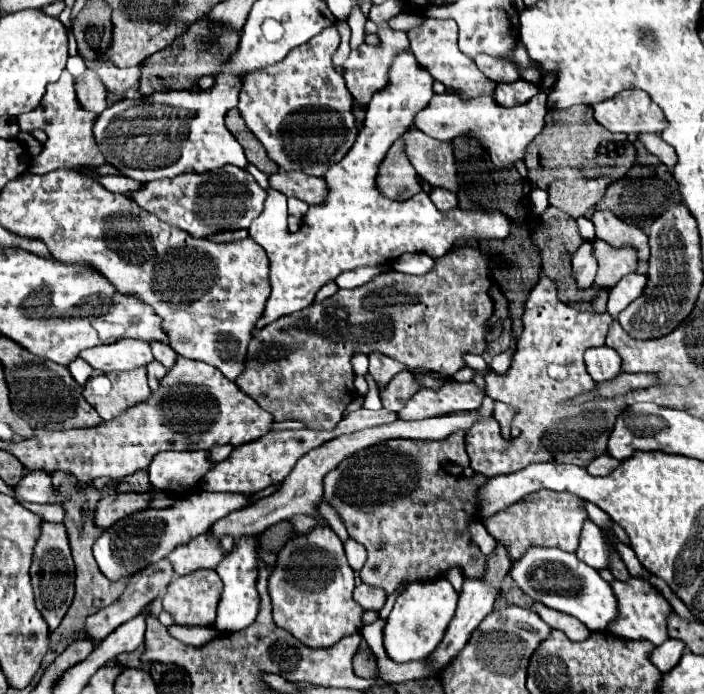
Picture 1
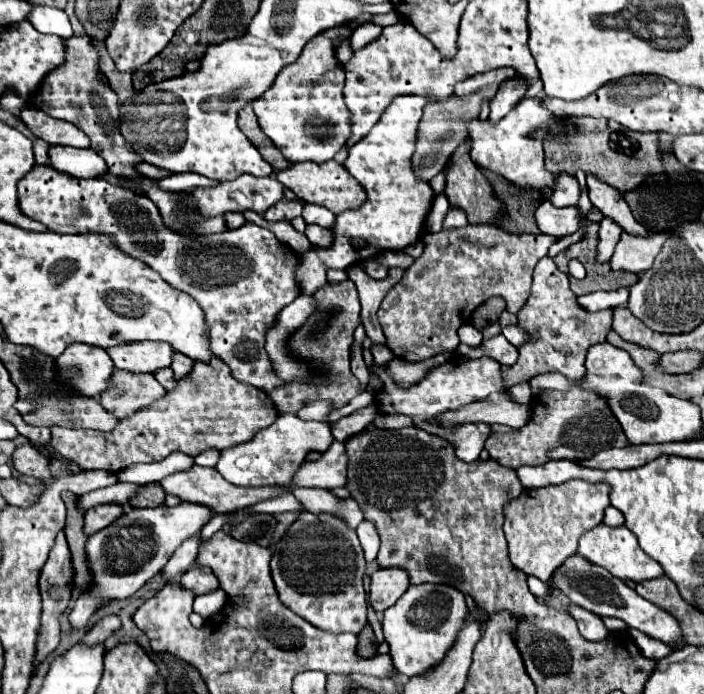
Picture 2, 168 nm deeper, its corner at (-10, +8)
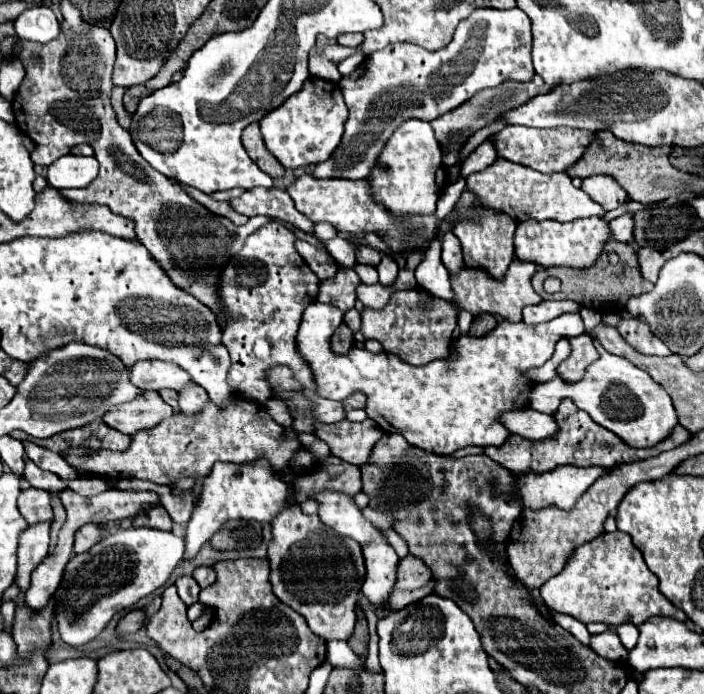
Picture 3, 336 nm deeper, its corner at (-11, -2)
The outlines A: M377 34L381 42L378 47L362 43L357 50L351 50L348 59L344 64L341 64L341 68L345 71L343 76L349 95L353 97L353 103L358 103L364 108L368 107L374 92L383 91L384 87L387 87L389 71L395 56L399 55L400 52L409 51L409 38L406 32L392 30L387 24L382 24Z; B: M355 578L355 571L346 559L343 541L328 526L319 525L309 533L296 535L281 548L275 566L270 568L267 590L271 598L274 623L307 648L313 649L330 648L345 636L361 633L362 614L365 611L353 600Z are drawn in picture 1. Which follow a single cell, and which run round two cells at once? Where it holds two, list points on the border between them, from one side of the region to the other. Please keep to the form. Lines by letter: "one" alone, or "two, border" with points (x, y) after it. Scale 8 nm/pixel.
A: one
B: one

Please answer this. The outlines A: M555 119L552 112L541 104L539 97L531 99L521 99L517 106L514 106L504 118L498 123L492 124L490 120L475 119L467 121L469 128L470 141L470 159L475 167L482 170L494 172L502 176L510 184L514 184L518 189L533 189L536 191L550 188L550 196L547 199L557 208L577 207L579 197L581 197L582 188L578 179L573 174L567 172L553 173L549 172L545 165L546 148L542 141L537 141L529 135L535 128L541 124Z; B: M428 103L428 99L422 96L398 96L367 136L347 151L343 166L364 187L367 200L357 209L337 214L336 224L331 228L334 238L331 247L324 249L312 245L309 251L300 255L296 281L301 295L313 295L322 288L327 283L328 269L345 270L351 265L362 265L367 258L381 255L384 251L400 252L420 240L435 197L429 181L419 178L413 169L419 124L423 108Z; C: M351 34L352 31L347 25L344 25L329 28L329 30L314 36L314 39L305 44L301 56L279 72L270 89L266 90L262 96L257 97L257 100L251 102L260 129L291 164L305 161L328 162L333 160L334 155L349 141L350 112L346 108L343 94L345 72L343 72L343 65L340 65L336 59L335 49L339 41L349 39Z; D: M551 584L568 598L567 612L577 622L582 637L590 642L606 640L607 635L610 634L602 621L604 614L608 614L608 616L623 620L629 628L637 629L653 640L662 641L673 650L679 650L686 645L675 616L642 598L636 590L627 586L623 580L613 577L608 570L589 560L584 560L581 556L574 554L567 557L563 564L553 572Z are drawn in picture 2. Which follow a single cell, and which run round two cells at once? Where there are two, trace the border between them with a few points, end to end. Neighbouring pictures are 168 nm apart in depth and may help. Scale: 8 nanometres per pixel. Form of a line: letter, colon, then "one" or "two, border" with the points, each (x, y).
A: one
B: one
C: one
D: two, border (569, 604), (583, 607), (601, 617)

